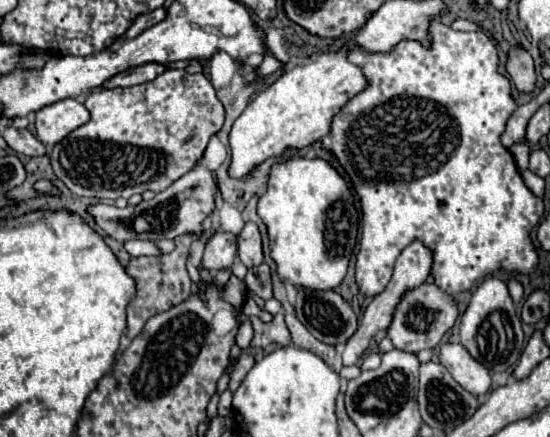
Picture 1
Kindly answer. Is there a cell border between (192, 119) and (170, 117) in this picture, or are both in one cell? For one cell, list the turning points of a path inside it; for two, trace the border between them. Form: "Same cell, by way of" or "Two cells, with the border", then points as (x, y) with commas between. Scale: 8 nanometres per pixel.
Same cell, by way of (187, 128)

